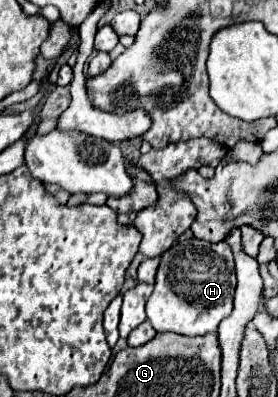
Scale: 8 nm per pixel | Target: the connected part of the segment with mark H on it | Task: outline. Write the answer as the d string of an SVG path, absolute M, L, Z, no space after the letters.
M197 238L175 242L161 256L155 288L147 300L147 318L157 332L175 332L183 336L217 332L219 322L231 314L235 286L235 260L225 240L217 244Z

